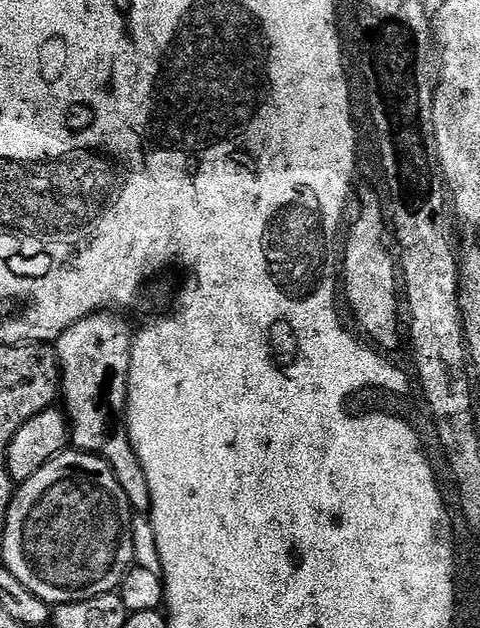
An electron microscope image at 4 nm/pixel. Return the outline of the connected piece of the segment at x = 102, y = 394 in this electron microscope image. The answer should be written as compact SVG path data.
M117 312L93 313L72 323L68 331L59 335L56 348L60 401L70 426L69 444L79 453L103 457L126 492L129 508L146 515L150 511L148 479L144 479L144 467L140 467L140 459L136 459L126 433L126 392L131 385L130 352L134 346L132 328L114 313Z

